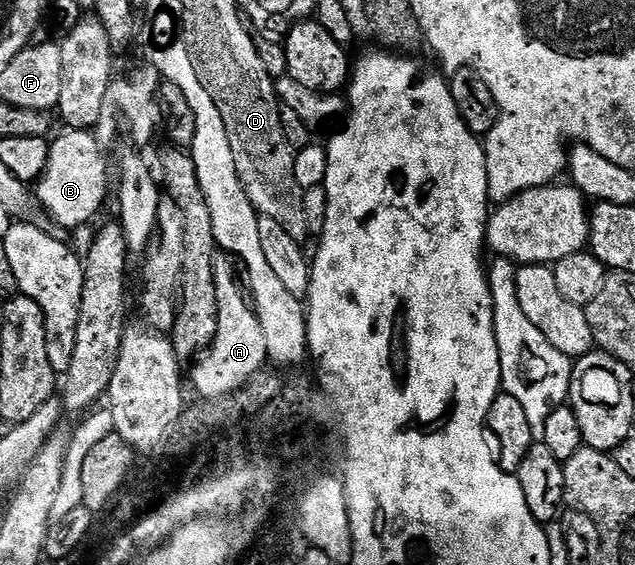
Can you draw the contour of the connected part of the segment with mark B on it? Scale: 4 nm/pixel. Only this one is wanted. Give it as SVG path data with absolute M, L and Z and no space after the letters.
M69 129L68 131L65 131L65 134L63 134L62 137L55 137L56 136L52 138L51 144L49 146L49 162L47 163L47 167L41 172L41 176L36 182L35 197L36 200L39 202L40 208L44 210L44 212L46 209L46 211L49 212L50 215L53 216L54 219L57 220L63 228L77 229L80 227L80 225L87 224L88 221L91 220L92 217L100 211L101 204L103 204L105 201L105 196L108 195L109 191L111 193L111 185L109 189L109 165L107 162L105 162L106 150L103 148L102 145L100 145L100 143L97 142L96 136L94 136L94 134L87 129Z

